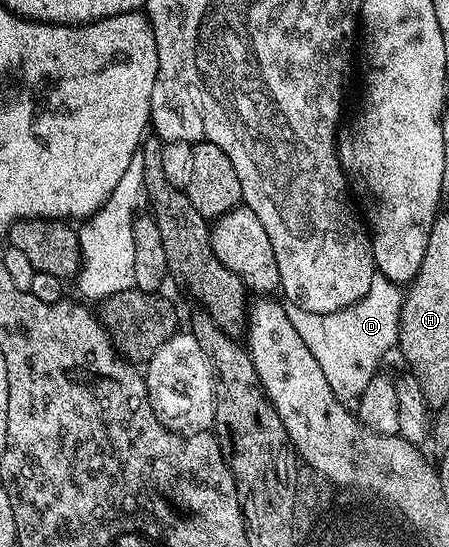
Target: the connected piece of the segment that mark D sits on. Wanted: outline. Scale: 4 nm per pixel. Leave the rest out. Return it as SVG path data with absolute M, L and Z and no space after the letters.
M377 276L362 300L343 310L318 314L294 304L286 307L287 318L297 330L297 336L305 340L305 348L313 352L325 380L329 380L329 388L333 388L340 400L358 399L380 369L379 361L396 349L404 297L400 283Z

